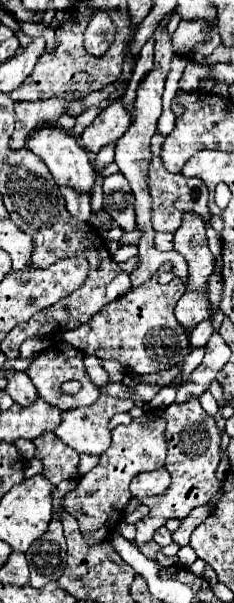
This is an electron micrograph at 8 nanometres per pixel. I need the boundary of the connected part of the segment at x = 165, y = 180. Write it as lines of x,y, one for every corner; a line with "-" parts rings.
153,155
149,163
149,195
151,195
151,215
153,215
153,229
155,231
175,231
181,223
181,217
185,211
195,211
199,213
205,221
209,219
209,209
207,209
207,197
209,191
205,183
197,177
185,177
185,175
173,175
169,173
159,155

